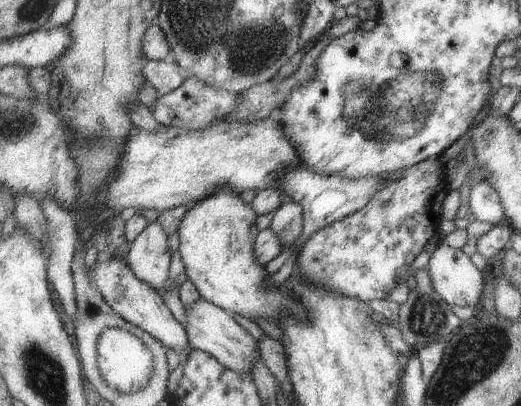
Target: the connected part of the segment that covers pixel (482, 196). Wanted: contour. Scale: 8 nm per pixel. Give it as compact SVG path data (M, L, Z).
M481 179L473 183L470 188L469 214L478 221L489 222L489 224L502 224L501 218L504 216L502 206L497 191L491 183Z

